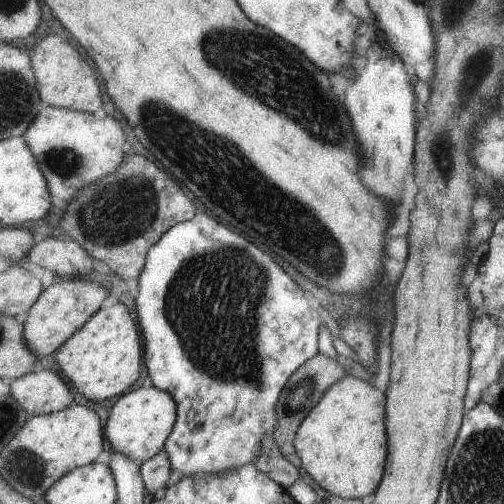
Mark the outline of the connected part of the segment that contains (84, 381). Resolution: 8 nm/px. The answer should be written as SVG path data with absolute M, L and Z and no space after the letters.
M118 301L92 315L83 328L58 348L53 364L84 398L100 402L127 392L146 375L144 357L141 328L133 320L129 308Z

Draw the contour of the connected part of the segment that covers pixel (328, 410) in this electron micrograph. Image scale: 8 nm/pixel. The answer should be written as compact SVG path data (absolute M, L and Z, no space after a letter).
M345 375L335 382L303 420L296 435L295 446L304 470L323 489L344 499L372 495L385 476L387 464L387 396L367 381Z

